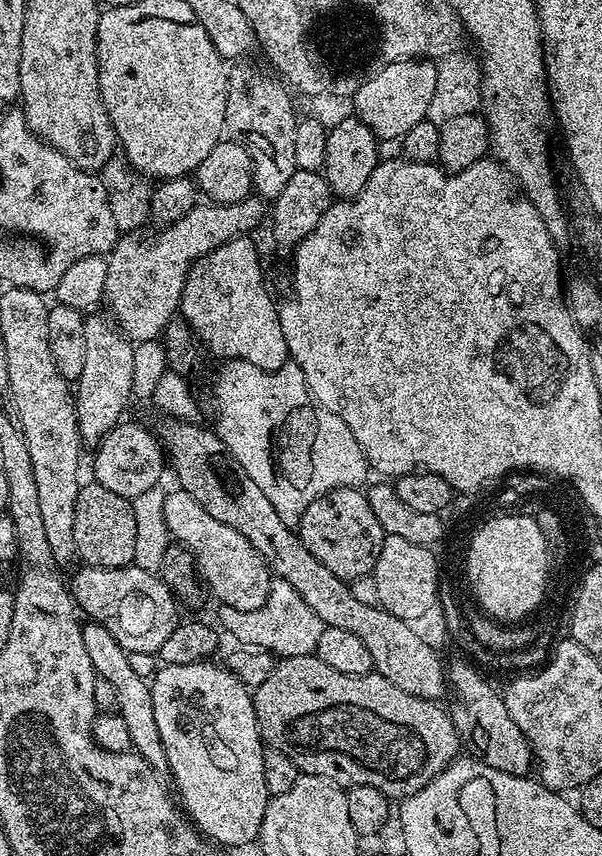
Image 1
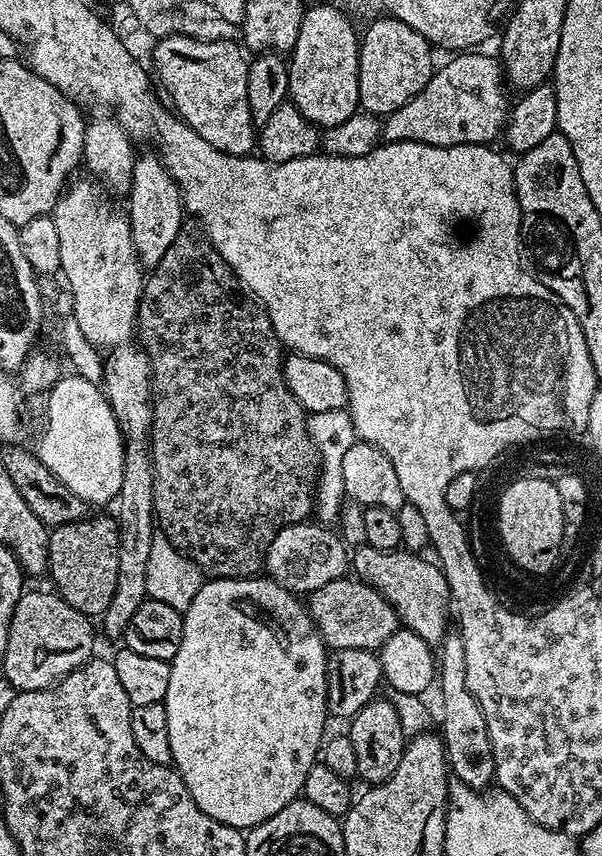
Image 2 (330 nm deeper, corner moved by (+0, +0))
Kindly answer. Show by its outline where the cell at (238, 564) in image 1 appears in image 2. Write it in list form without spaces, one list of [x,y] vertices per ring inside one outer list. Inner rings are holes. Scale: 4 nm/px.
[[[319,522],[286,526],[270,542],[264,568],[271,579],[297,594],[307,594],[326,586],[326,582],[341,579],[350,568],[350,552],[344,541],[331,527]]]

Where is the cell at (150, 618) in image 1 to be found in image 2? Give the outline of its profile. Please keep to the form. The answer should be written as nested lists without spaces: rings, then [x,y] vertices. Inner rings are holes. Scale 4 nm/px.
[[[341,578],[326,582],[326,586],[318,586],[318,590],[307,593],[306,607],[318,634],[332,650],[379,650],[398,627],[396,611],[390,602],[386,602],[384,595],[355,578]]]

